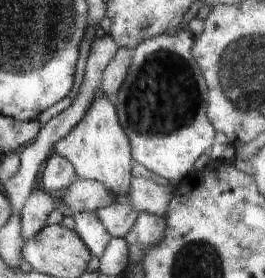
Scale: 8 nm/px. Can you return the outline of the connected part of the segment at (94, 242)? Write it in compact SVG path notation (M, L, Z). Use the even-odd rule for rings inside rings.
M77 212L73 214L73 218L76 223L74 226L76 234L82 239L91 254L100 258L112 238L111 234L93 212Z

